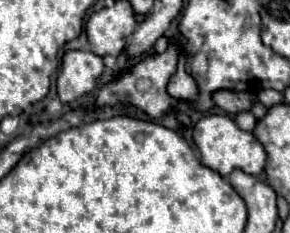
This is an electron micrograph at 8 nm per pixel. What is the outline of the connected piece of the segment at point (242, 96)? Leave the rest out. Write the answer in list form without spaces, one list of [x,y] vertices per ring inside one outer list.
[[[219,89],[211,93],[215,105],[219,105],[225,113],[239,113],[239,111],[247,111],[251,109],[253,101],[257,99],[255,95],[249,95],[247,91],[227,91],[227,89]]]

